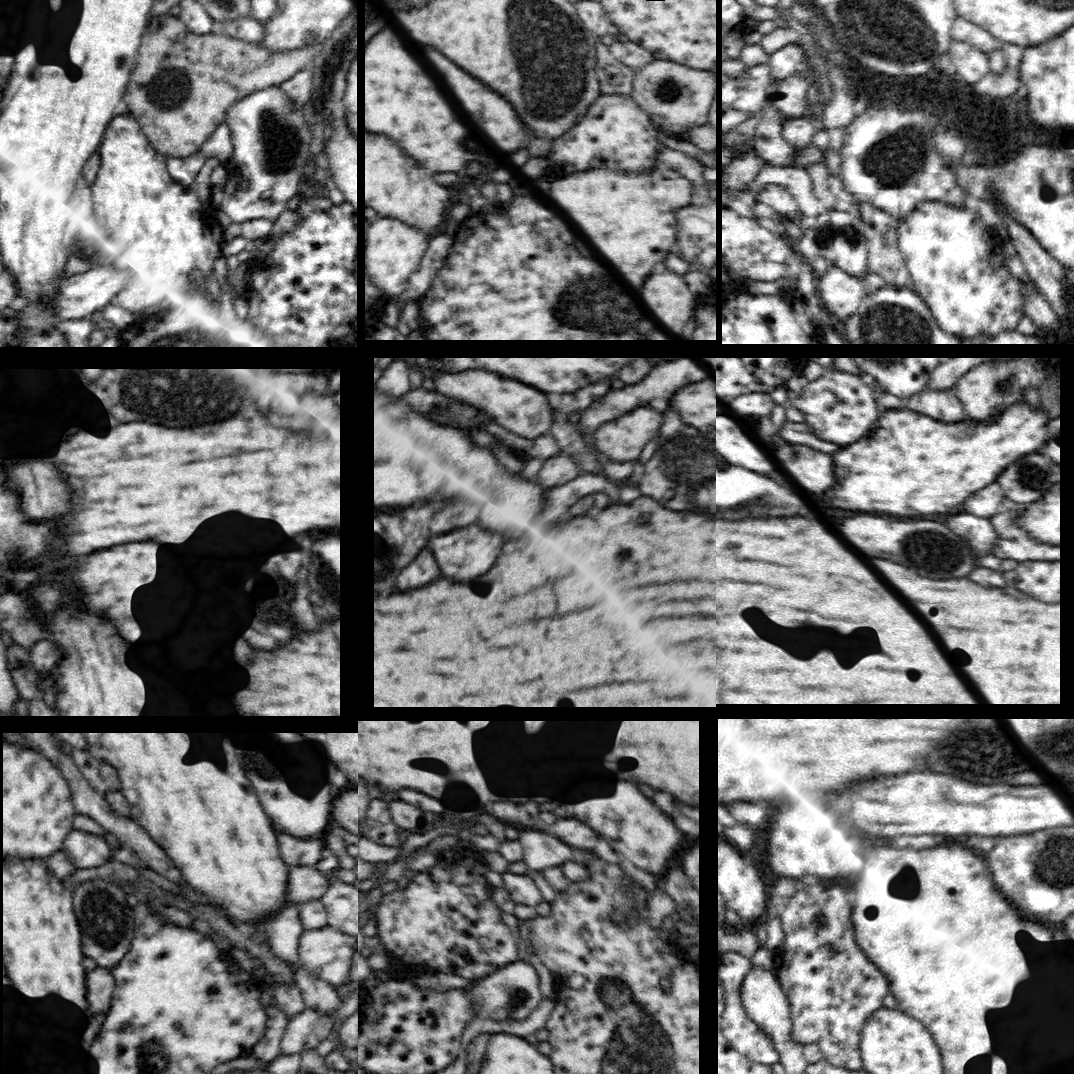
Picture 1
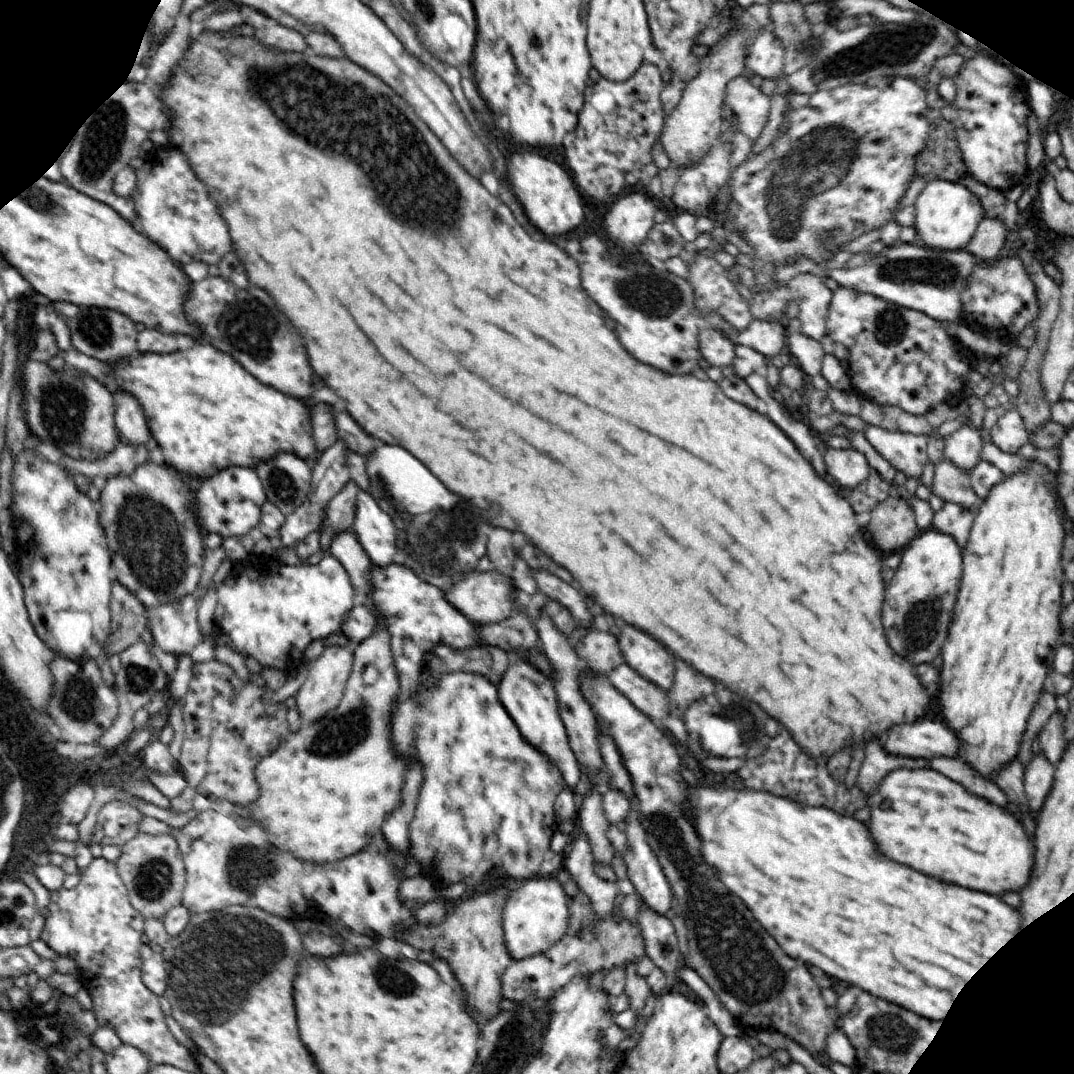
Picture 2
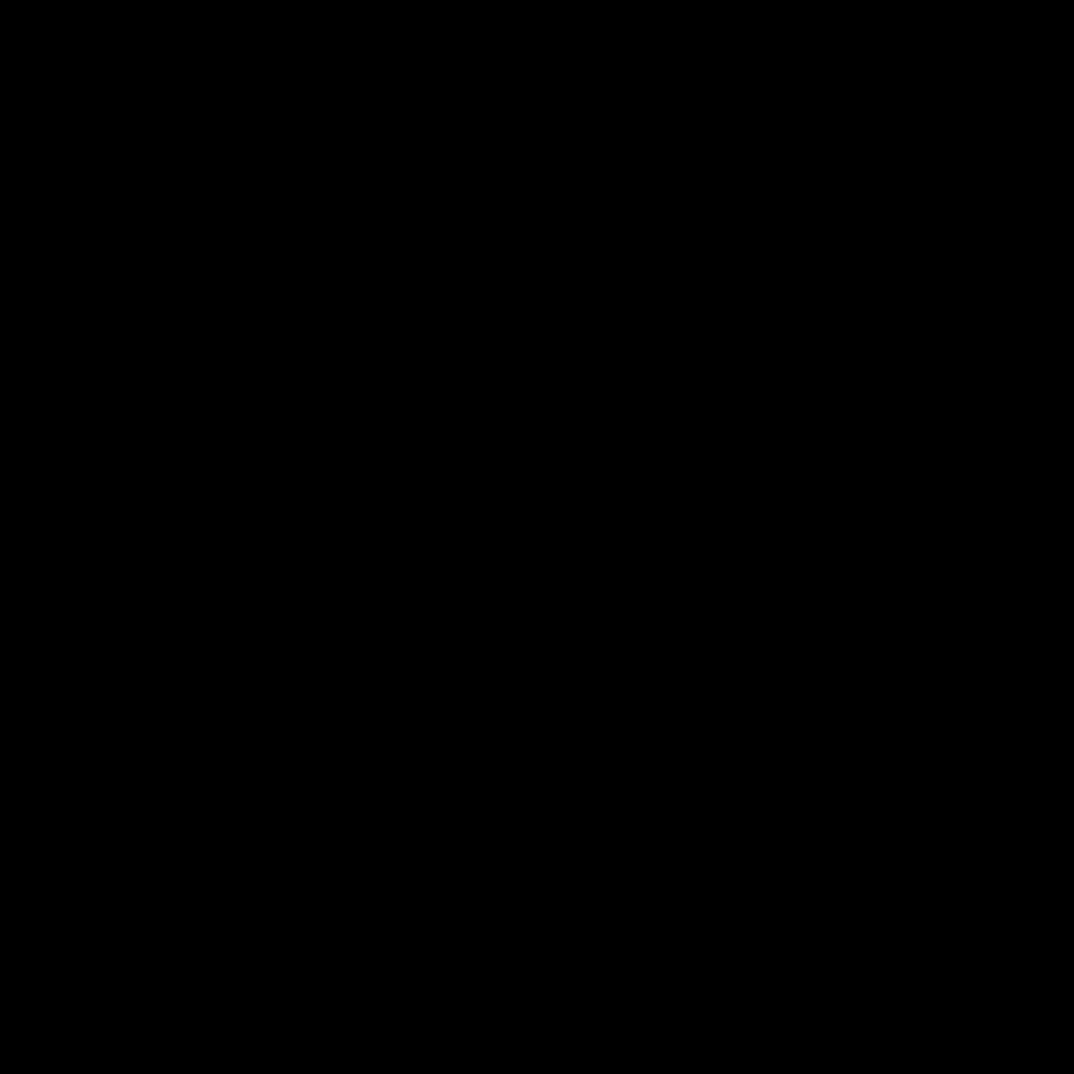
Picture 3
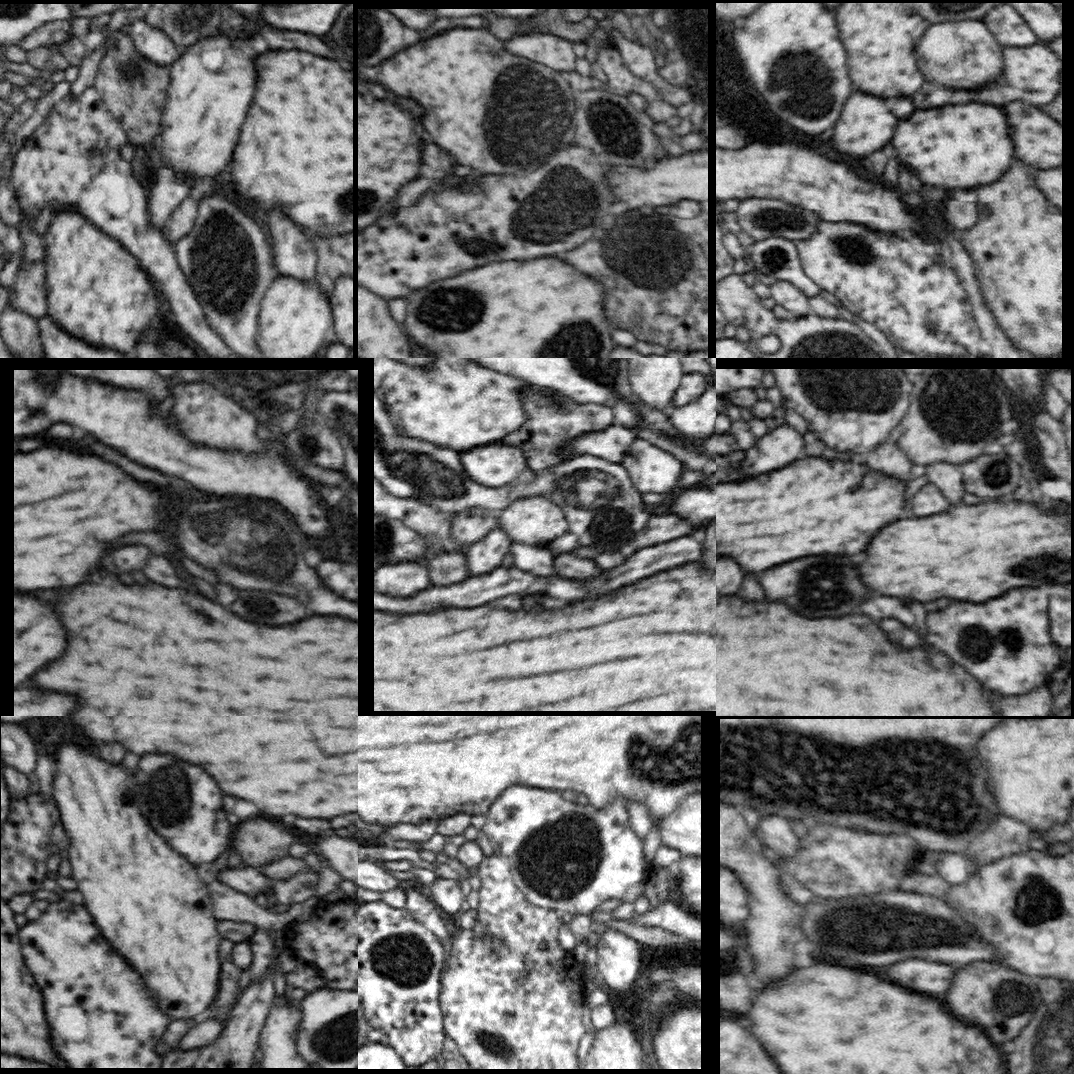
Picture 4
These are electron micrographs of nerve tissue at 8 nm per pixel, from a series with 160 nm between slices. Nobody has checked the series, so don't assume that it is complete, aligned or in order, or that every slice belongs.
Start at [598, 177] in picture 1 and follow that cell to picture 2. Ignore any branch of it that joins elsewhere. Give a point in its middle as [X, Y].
[324, 790]

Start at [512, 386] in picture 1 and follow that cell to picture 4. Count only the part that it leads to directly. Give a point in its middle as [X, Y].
[495, 464]

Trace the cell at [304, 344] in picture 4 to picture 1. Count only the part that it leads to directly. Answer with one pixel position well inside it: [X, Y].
[393, 252]

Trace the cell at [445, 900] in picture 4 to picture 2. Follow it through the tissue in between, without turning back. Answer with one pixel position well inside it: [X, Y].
[766, 337]

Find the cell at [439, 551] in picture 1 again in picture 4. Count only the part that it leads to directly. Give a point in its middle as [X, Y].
[400, 581]

